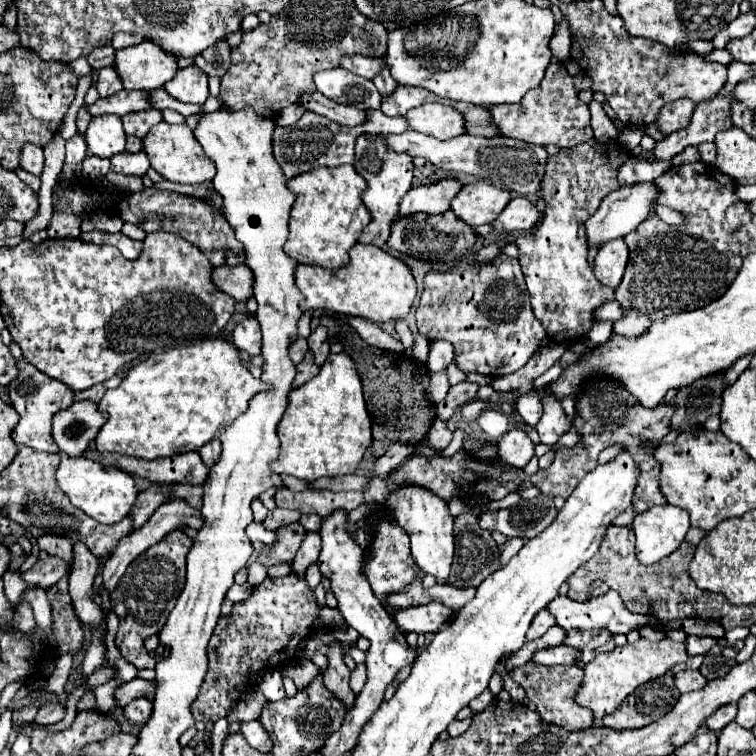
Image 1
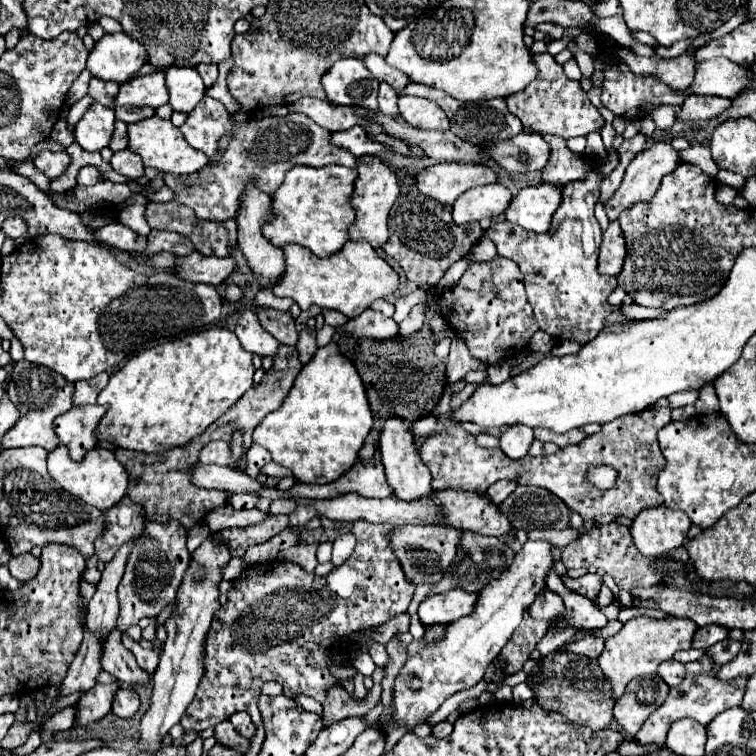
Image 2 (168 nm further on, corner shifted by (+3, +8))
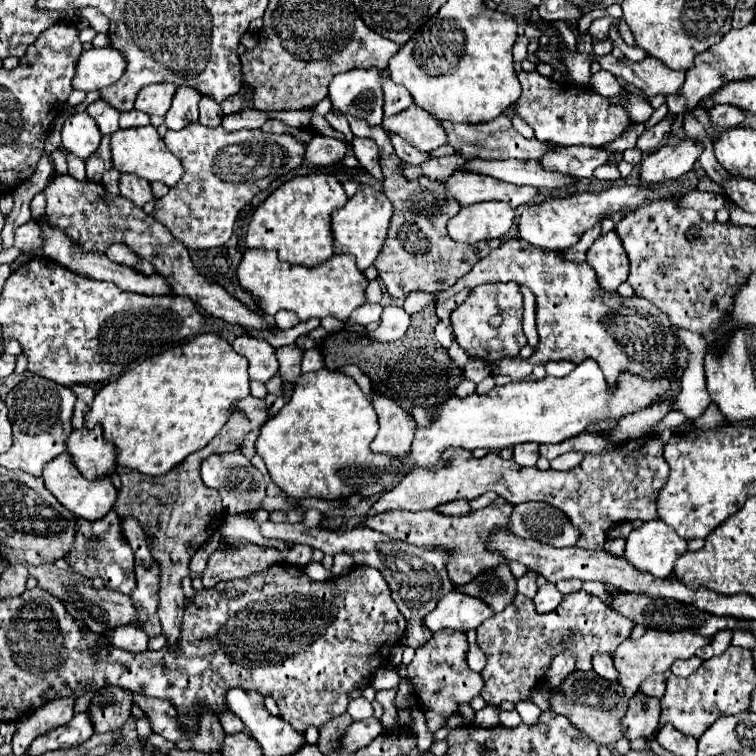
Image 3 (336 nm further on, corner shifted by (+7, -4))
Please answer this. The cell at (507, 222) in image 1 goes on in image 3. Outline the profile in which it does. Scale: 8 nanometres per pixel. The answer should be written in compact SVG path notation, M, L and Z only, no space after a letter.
M613 184L609 190L599 192L599 194L581 192L581 194L567 194L567 196L551 196L541 204L527 206L523 210L521 218L519 218L517 230L519 230L519 236L523 240L527 240L529 244L533 244L533 246L539 246L543 250L567 250L601 216L609 216L611 212L639 206L649 194L651 194L651 190L643 188L643 186L633 186L633 184L631 186L629 184L619 186L619 184Z

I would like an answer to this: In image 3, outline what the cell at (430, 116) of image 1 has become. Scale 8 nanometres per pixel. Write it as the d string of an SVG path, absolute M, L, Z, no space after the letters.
M411 104L407 110L399 112L397 116L383 118L381 128L399 134L403 140L407 140L411 146L415 146L421 152L431 152L447 142L443 126L437 120L433 120L429 112L417 108L415 104Z

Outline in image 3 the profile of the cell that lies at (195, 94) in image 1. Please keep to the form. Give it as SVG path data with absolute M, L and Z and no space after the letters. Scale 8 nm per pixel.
M179 86L175 96L173 96L173 104L169 108L169 112L165 114L165 124L169 130L181 130L187 124L197 122L199 112L197 112L197 104L199 104L201 94L195 88L189 86Z

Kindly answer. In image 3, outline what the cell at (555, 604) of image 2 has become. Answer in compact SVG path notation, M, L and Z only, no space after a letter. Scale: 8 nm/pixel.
M547 582L545 586L541 586L541 588L537 590L537 594L535 594L535 598L533 598L535 610L537 610L539 614L547 614L547 612L551 612L551 610L555 610L555 608L559 606L561 598L563 598L563 596L557 592L557 588L555 588L551 582Z

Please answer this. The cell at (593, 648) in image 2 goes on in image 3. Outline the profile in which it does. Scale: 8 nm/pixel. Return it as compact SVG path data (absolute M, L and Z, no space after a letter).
M597 654L591 662L593 662L593 670L599 676L603 676L605 680L617 682L617 670L613 668L613 662L611 662L611 656L609 654Z

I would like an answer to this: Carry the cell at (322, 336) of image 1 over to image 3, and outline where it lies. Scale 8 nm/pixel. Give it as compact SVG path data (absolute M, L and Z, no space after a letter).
M297 344L281 346L275 350L279 360L279 374L285 382L295 382L301 376L301 358L303 350Z

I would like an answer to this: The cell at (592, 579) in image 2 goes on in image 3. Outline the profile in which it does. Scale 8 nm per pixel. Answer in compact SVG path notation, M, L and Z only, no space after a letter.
M585 590L563 596L563 602L545 616L535 612L531 598L517 594L503 612L495 614L491 628L489 620L477 628L477 644L487 656L487 666L481 672L485 680L481 696L493 706L499 706L503 700L527 700L531 688L543 678L553 656L573 650L577 654L577 668L591 670L591 656L595 652L611 654L631 634L633 628L633 620L619 616L619 612L613 612L597 596Z

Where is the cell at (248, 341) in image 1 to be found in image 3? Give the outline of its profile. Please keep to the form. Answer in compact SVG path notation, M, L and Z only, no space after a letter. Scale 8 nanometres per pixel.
M249 332L241 334L233 342L233 350L249 360L249 376L251 380L267 382L271 376L277 374L277 358L275 348L271 348L265 340L251 336Z

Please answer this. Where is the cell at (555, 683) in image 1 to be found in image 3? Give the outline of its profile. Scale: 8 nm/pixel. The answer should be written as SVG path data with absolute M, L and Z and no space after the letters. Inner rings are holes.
M573 670L561 682L561 686L551 690L549 704L555 714L567 716L575 728L585 732L599 746L613 746L623 736L619 728L619 720L627 710L627 698L623 694L623 688L617 682L611 684L609 680L597 676L593 670L587 670L587 672ZM611 686L613 686L613 692L611 692Z

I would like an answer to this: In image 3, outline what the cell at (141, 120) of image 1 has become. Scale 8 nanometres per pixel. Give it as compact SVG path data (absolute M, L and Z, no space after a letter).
M129 110L121 114L121 128L133 128L133 126L147 126L149 124L149 116L145 112L139 110Z

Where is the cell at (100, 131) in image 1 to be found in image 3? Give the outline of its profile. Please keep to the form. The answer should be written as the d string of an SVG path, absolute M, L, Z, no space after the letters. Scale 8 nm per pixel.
M87 112L71 114L63 124L61 136L63 136L63 146L71 154L83 160L89 158L99 148L99 142L101 142L101 132L95 120Z

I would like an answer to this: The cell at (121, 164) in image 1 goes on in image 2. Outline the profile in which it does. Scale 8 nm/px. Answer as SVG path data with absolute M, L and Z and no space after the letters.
M127 150L113 154L111 166L115 172L119 172L121 176L125 176L129 180L139 180L143 176L143 170L145 170L141 158L135 152L127 152Z

